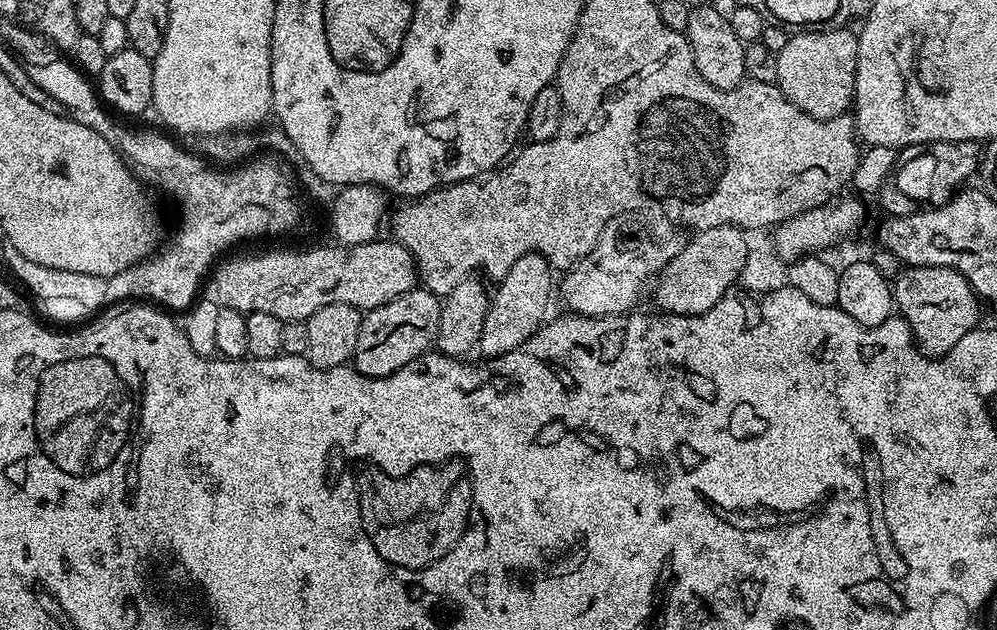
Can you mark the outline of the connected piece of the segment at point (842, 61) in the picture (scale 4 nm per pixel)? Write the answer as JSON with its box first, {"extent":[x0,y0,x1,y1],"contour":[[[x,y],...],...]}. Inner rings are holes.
{"extent":[776,26,858,120],"contour":[[[829,26],[823,30],[800,30],[789,35],[786,46],[776,53],[778,78],[776,84],[783,90],[784,97],[794,106],[801,108],[819,120],[829,120],[845,115],[853,107],[856,94],[856,59],[858,58],[858,36],[855,31]]]}

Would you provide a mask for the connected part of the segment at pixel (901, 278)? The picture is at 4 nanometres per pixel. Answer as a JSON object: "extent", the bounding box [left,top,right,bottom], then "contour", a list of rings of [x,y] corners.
{"extent":[894,267,981,358],"contour":[[[905,267],[894,280],[894,304],[910,326],[916,347],[929,358],[945,356],[958,338],[974,331],[981,323],[980,297],[953,268]]]}

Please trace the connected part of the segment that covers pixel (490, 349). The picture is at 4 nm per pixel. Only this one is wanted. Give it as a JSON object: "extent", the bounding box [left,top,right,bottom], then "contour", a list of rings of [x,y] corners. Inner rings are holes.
{"extent":[478,252,554,358],"contour":[[[536,252],[518,258],[518,262],[514,262],[514,266],[510,266],[508,273],[495,285],[496,292],[494,288],[494,295],[491,297],[488,306],[486,322],[482,326],[482,334],[478,345],[478,352],[481,352],[481,357],[491,358],[513,352],[515,348],[522,346],[522,342],[526,342],[539,330],[541,324],[545,323],[546,317],[549,315],[549,313],[547,314],[548,303],[552,300],[552,292],[554,296],[552,275],[554,275],[552,265],[548,263],[546,257],[540,256]]]}

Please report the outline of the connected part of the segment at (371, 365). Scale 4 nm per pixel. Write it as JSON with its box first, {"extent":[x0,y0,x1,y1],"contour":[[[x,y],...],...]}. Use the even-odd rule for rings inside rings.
{"extent":[354,286,441,376],"contour":[[[417,286],[382,306],[365,311],[358,330],[358,346],[354,357],[356,371],[363,376],[389,376],[429,351],[440,325],[441,303],[441,297],[423,286]]]}

